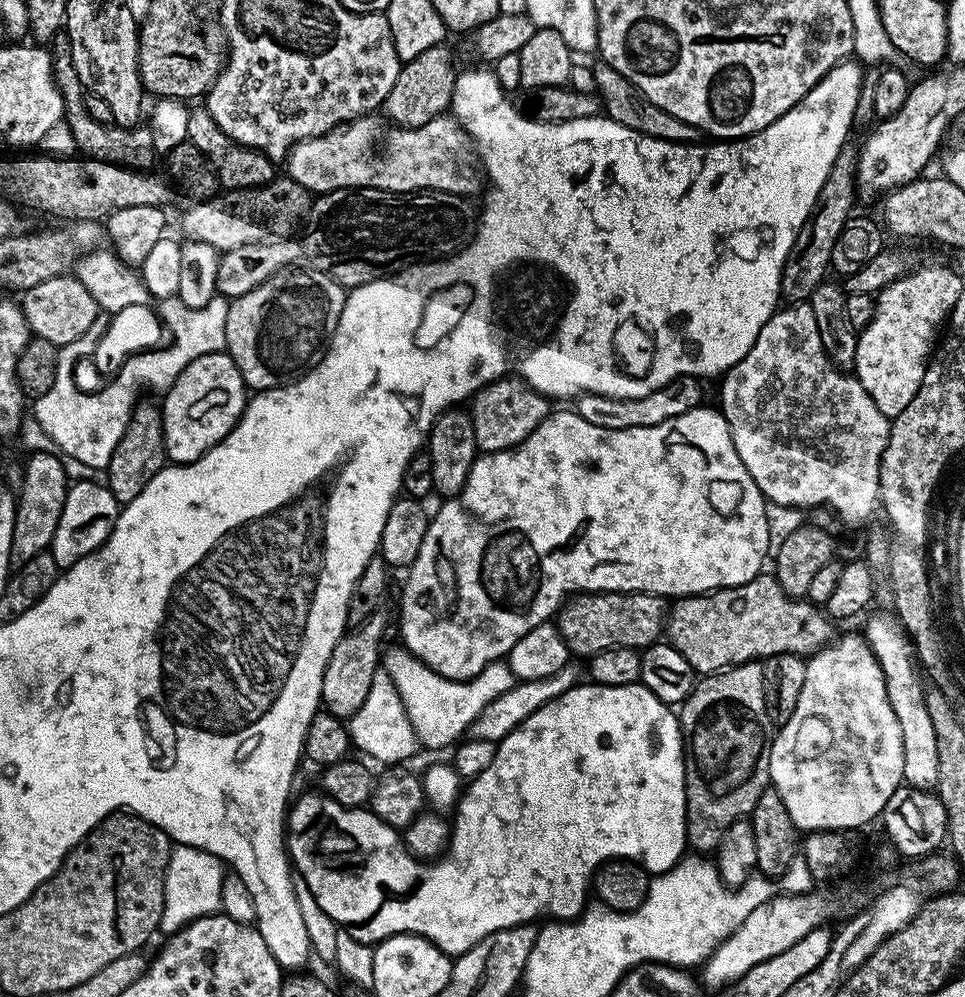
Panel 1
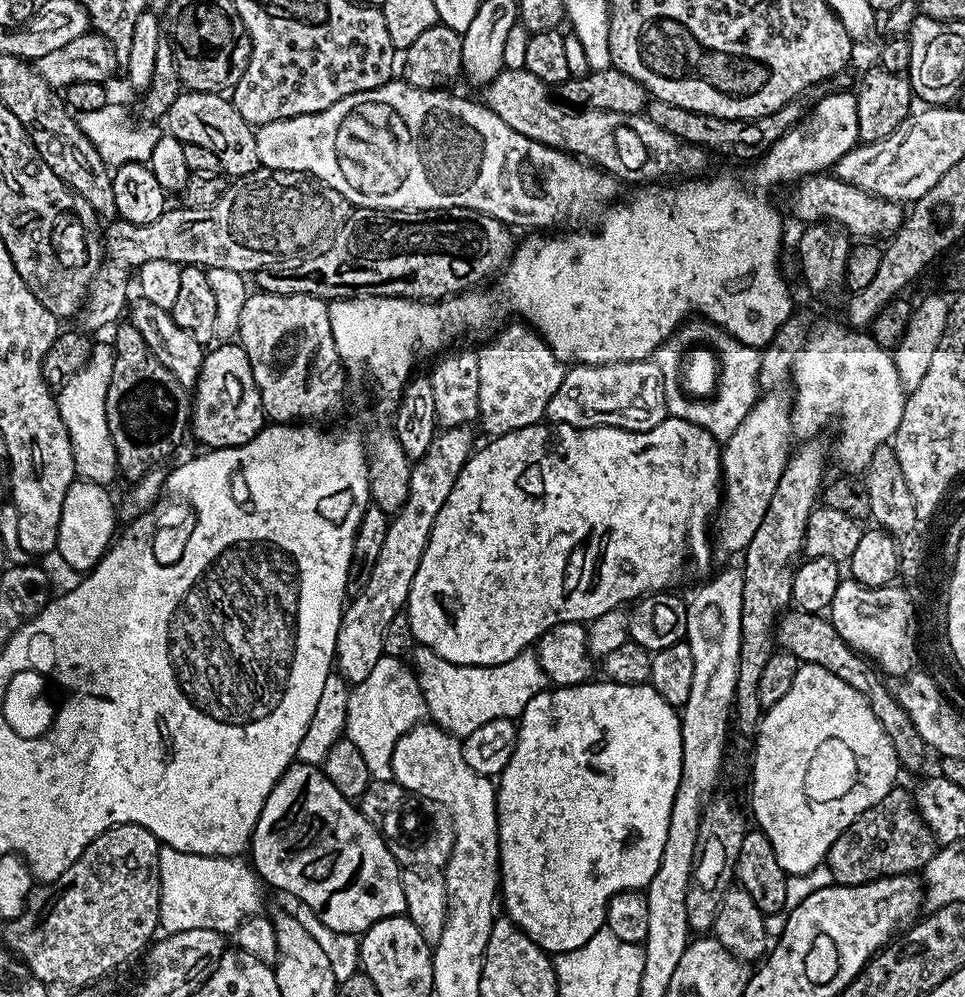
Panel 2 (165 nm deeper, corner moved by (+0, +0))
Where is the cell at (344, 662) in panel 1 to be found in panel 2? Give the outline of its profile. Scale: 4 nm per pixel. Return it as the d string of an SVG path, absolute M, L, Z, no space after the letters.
M468 426L443 429L434 442L430 442L430 450L426 450L424 457L412 464L410 494L400 511L388 521L386 542L382 542L382 550L378 550L378 562L374 562L370 582L366 582L366 590L362 590L362 594L355 596L345 607L340 618L334 668L349 685L364 682L370 670L386 654L384 639L388 636L388 627L399 612L401 615L405 611L410 586L414 582L414 574L418 574L418 562L422 562L434 522L446 498L450 498L450 490L458 474L474 451L472 430Z

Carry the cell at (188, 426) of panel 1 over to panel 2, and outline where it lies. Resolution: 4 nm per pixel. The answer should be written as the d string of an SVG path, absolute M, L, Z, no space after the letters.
M220 342L211 351L204 357L200 377L196 380L194 395L190 400L190 432L208 450L241 448L266 426L258 386L250 370L250 358L246 358L246 350L239 342Z

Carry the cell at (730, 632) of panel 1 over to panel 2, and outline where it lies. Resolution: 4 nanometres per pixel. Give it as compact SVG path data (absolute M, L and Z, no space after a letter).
M790 610L777 621L776 633L777 645L783 651L793 653L801 663L819 664L830 670L832 674L867 698L868 705L874 711L874 716L882 722L901 767L906 772L918 772L923 768L928 749L922 742L918 730L915 730L913 722L909 720L909 715L897 702L891 689L884 684L885 679L881 677L879 671L861 653L853 651L848 646L827 617L813 612Z

